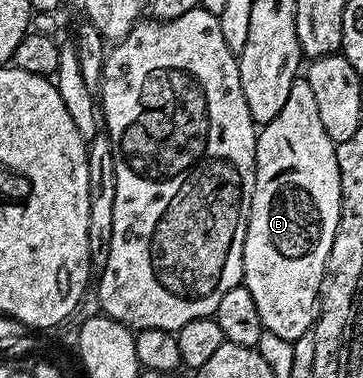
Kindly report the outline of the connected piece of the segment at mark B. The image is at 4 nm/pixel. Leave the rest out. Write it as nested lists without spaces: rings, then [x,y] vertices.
[[[297,78],[296,84],[290,89],[290,97],[286,97],[286,105],[282,105],[282,113],[274,117],[274,121],[263,124],[256,137],[256,180],[252,194],[252,208],[248,211],[248,228],[244,238],[244,277],[242,285],[250,289],[250,297],[254,297],[254,305],[258,305],[258,317],[262,317],[265,331],[275,336],[299,341],[304,334],[313,330],[318,314],[318,300],[322,295],[322,284],[326,279],[328,258],[334,245],[336,230],[340,224],[340,170],[336,160],[337,144],[326,137],[326,129],[322,129],[322,120],[318,117],[318,104],[314,102],[314,92],[310,89],[307,78]]]

